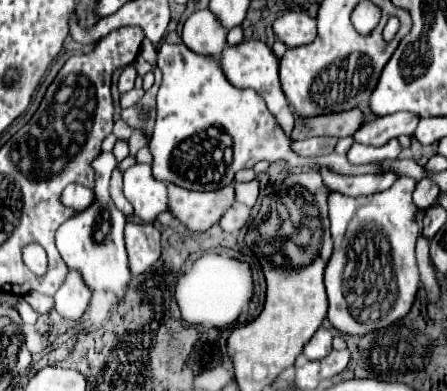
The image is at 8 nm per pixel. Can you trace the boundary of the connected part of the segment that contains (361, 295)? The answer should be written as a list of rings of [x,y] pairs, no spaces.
[[[398,177],[396,183],[384,193],[374,193],[366,197],[348,197],[338,191],[332,191],[328,195],[328,215],[334,241],[334,251],[324,273],[330,303],[328,319],[332,327],[344,335],[366,335],[368,331],[376,331],[378,327],[388,327],[388,323],[394,323],[396,319],[400,319],[400,315],[408,313],[408,307],[412,307],[412,299],[416,297],[420,283],[414,253],[416,239],[420,233],[420,227],[416,223],[418,207],[412,201],[414,187],[416,181],[412,177]]]

